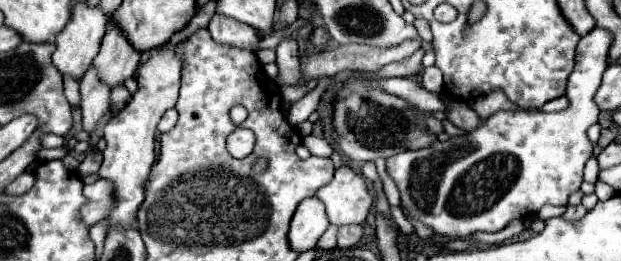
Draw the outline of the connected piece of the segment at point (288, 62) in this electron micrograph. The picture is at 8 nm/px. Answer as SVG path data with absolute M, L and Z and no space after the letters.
M284 36L276 48L276 64L280 68L282 86L298 84L296 82L296 66L298 66L298 44L292 36Z

